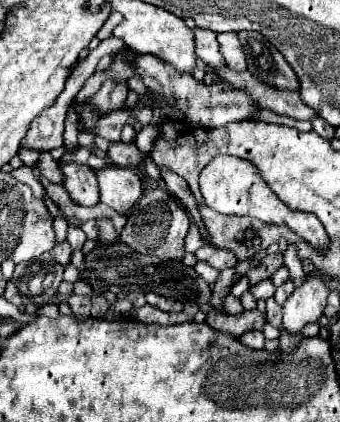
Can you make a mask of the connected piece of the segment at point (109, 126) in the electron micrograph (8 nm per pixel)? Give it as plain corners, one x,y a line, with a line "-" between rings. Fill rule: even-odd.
116,109
112,113
100,115
96,125
94,125
92,135
100,135
100,137
104,137
108,141
120,141
120,131
128,123
128,119
130,119
128,109

